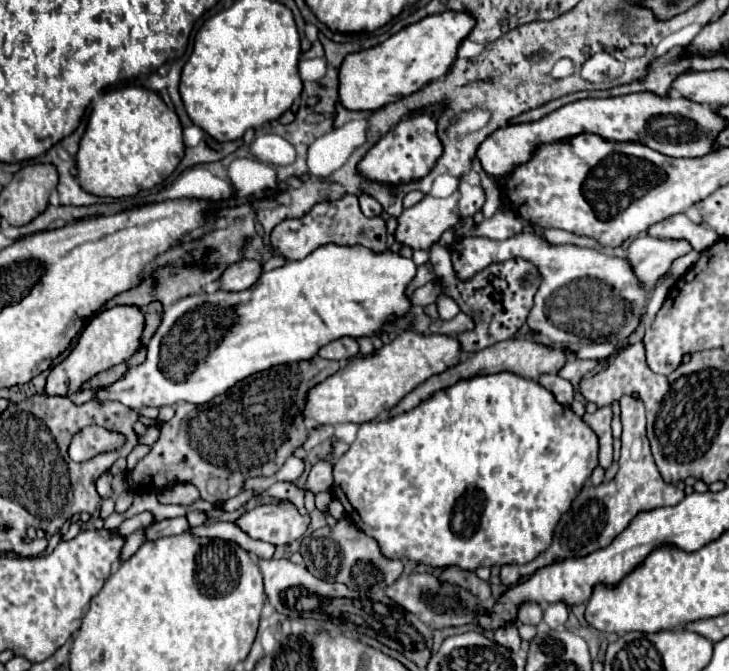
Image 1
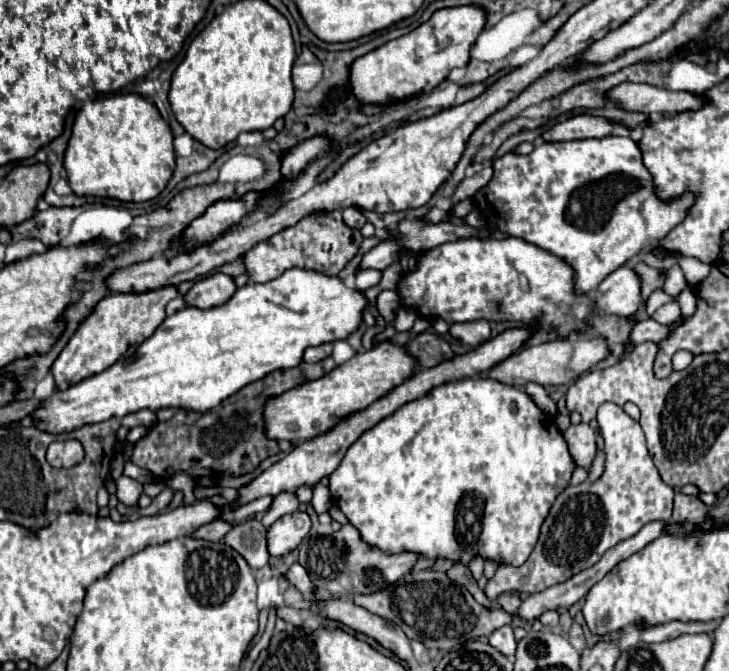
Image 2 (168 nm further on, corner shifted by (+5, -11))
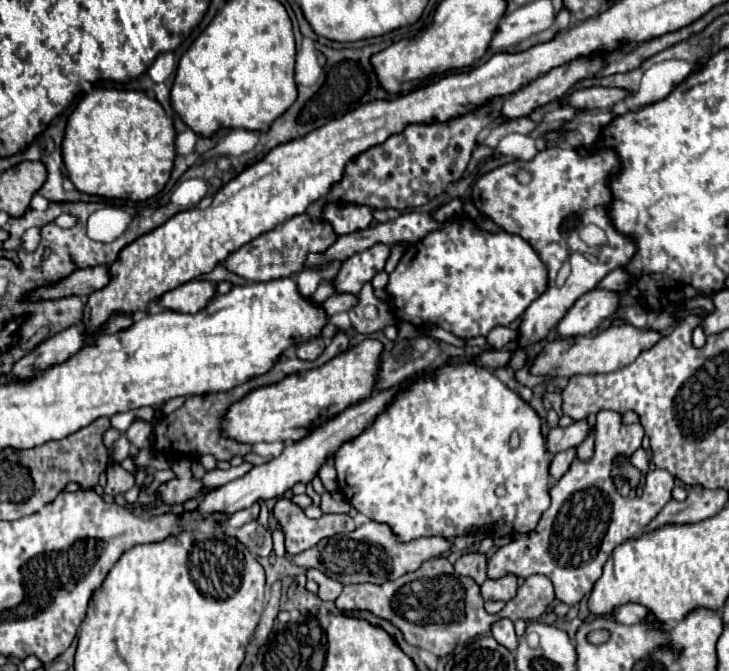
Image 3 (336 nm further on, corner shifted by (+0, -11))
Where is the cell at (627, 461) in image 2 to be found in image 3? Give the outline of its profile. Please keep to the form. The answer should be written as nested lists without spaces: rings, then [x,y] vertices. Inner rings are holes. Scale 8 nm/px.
[[[599,411],[593,459],[589,463],[573,461],[571,469],[551,487],[551,507],[543,513],[537,529],[529,539],[517,535],[495,551],[487,565],[487,577],[501,579],[503,575],[515,575],[527,579],[529,575],[541,573],[551,579],[555,597],[567,605],[577,605],[589,595],[611,551],[619,543],[639,535],[639,531],[643,531],[643,527],[673,499],[675,477],[663,469],[647,473],[641,497],[623,497],[615,485],[611,475],[615,459],[621,455],[629,457],[641,449],[643,437],[645,431],[639,423],[625,425],[623,415],[617,411]]]

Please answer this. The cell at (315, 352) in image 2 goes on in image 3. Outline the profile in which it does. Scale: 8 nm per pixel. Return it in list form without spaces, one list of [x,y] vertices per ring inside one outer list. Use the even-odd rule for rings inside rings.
[[[317,337],[317,339],[311,339],[311,341],[307,341],[307,343],[297,345],[297,347],[295,347],[295,353],[297,353],[299,359],[311,361],[311,359],[317,359],[317,357],[323,353],[323,349],[325,349],[325,343],[323,343],[321,337]]]

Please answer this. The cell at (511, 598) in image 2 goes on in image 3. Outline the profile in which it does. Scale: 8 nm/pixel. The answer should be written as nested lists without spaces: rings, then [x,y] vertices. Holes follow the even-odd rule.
[[[507,575],[497,581],[487,579],[481,585],[481,595],[485,601],[511,601],[515,597],[515,591],[517,591],[517,577],[513,575]]]

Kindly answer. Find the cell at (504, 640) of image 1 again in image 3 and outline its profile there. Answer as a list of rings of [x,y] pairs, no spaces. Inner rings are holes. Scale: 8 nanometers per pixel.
[[[501,619],[493,625],[491,629],[491,635],[495,637],[495,641],[503,647],[507,647],[509,651],[515,651],[517,647],[517,635],[515,635],[515,629],[513,629],[513,621],[509,619]]]

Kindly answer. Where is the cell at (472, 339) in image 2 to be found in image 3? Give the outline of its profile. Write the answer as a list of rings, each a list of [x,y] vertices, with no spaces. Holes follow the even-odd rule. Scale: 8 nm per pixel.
[[[493,327],[487,335],[487,343],[493,347],[493,349],[501,349],[505,343],[509,341],[515,341],[517,339],[517,331],[509,329],[509,327]]]

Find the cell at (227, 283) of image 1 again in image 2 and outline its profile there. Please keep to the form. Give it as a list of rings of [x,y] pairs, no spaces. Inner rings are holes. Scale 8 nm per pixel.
[[[214,273],[206,279],[194,281],[190,291],[182,299],[190,307],[210,309],[210,307],[218,307],[218,305],[226,303],[226,299],[230,299],[230,295],[234,295],[234,291],[236,291],[236,285],[234,285],[232,277],[228,277],[224,273]]]

